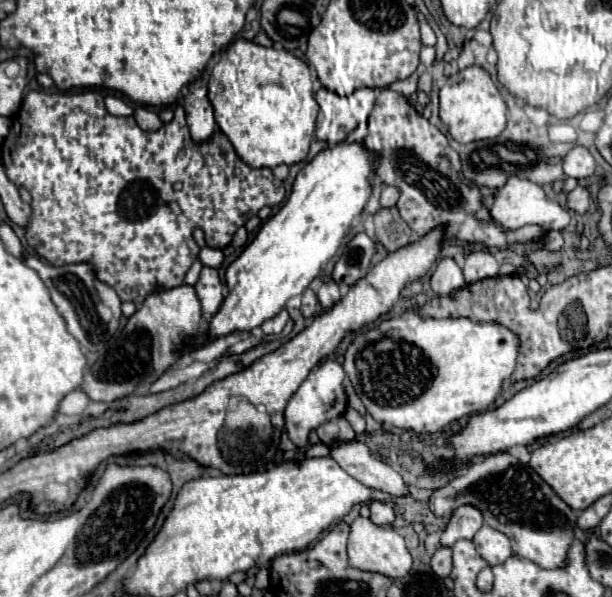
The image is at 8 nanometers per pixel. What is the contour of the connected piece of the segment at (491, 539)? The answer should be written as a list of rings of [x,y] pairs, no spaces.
[[[486,524],[476,532],[472,542],[474,542],[478,554],[488,562],[488,566],[502,564],[504,560],[508,560],[512,556],[508,536],[490,528],[490,526],[486,526]]]

